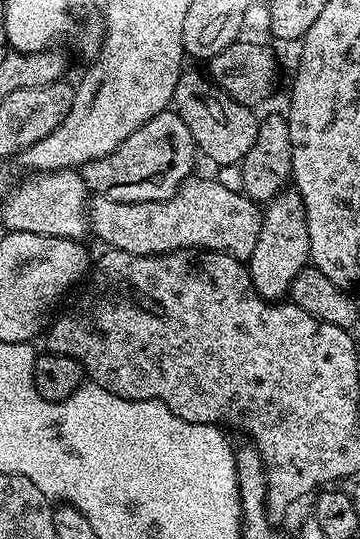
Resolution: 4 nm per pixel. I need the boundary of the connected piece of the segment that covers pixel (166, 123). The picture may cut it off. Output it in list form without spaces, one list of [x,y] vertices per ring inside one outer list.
[[[168,109],[157,113],[137,133],[129,133],[113,153],[100,159],[89,161],[81,168],[83,183],[92,196],[100,195],[109,201],[140,203],[141,201],[161,201],[179,190],[186,179],[192,178],[197,148],[189,125],[178,111]]]

